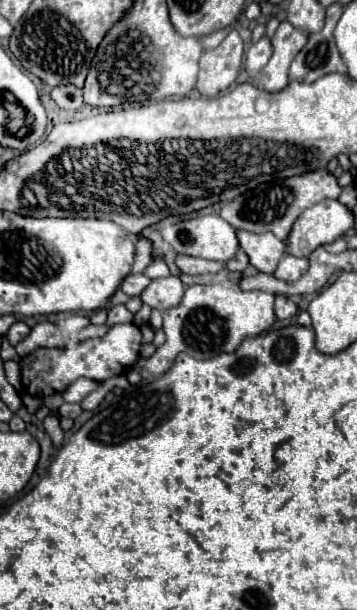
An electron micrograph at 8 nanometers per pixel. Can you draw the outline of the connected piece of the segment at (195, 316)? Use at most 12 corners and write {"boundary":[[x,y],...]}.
{"boundary":[[188,286],[162,312],[166,342],[136,368],[164,374],[180,352],[234,352],[276,320],[276,294]]}

